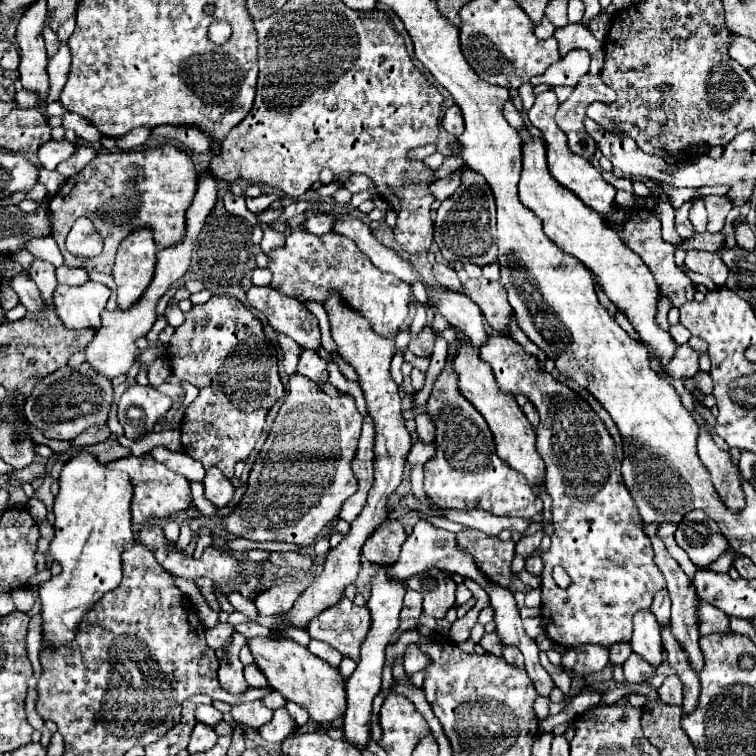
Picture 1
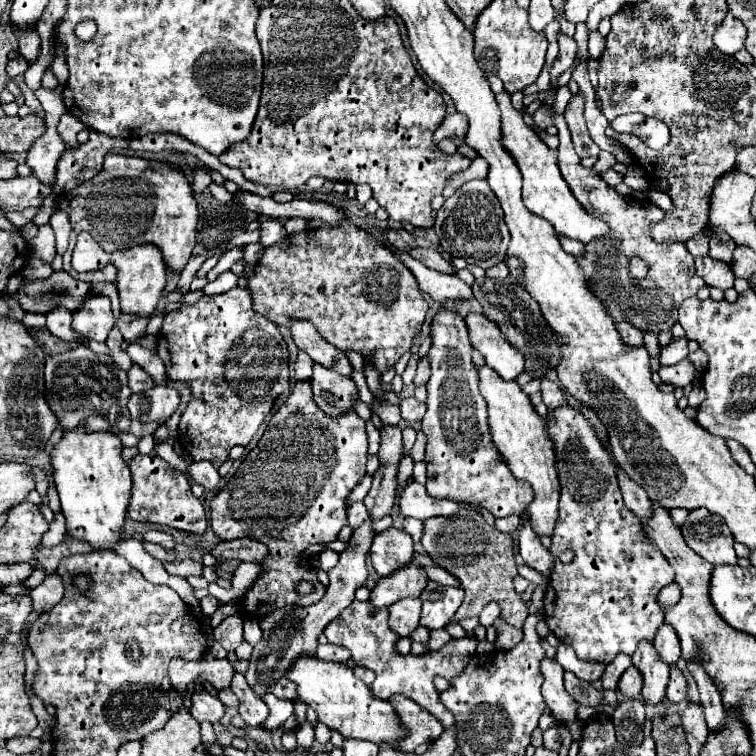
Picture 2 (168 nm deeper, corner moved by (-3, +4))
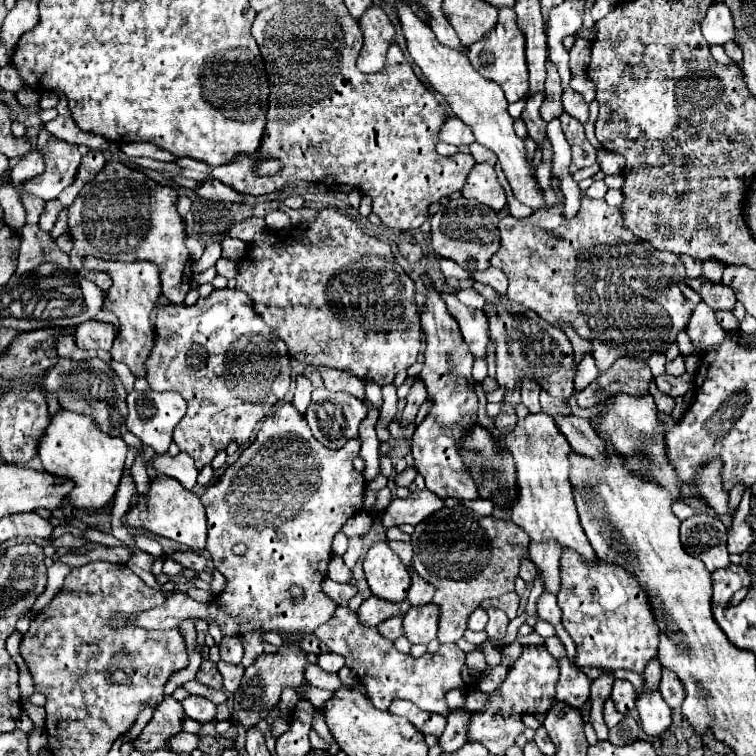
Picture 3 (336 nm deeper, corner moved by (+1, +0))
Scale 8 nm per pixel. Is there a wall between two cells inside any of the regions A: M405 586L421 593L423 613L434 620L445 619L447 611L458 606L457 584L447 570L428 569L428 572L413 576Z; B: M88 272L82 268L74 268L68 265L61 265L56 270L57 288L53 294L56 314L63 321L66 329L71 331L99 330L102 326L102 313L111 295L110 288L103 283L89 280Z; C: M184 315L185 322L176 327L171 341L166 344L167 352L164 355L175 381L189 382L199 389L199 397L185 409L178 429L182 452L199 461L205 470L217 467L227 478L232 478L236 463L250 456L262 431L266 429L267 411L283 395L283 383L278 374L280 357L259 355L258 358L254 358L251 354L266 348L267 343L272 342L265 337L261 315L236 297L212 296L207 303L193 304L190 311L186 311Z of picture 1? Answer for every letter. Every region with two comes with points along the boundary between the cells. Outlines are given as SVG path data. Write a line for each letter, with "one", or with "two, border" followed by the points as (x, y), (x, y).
A: one
B: two, border (89, 280), (79, 286), (64, 283), (58, 284)
C: one

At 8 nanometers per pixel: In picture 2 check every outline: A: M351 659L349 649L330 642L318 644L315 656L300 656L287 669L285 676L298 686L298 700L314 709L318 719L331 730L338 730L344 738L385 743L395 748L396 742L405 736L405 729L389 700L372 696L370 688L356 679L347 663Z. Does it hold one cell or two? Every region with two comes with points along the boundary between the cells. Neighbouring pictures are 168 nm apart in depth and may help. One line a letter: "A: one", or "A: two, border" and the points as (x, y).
A: two, border (315, 656), (321, 659), (344, 663)

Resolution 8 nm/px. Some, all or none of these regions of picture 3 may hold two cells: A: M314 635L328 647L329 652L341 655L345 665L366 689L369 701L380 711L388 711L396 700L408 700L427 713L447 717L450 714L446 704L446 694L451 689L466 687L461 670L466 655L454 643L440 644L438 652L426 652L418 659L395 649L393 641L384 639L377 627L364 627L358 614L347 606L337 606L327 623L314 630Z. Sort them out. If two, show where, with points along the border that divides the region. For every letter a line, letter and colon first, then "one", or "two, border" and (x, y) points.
A: one

